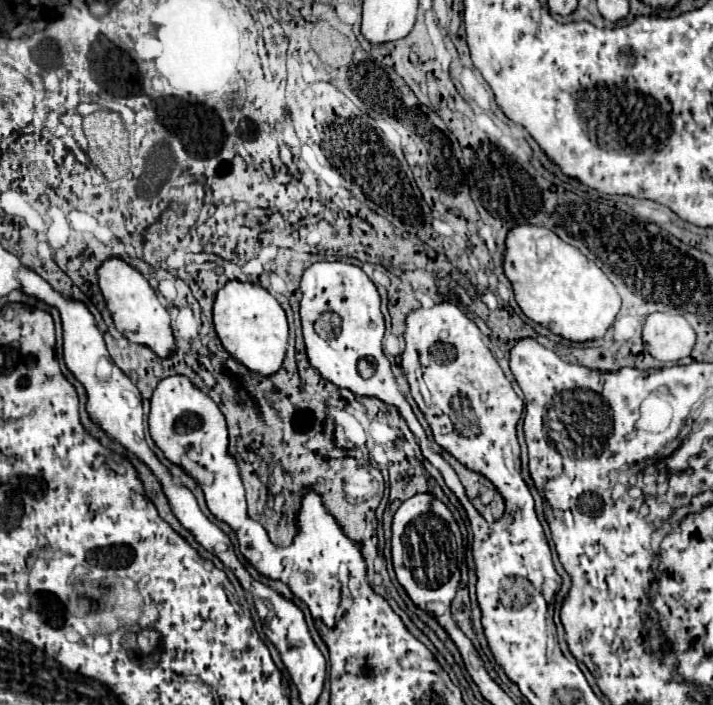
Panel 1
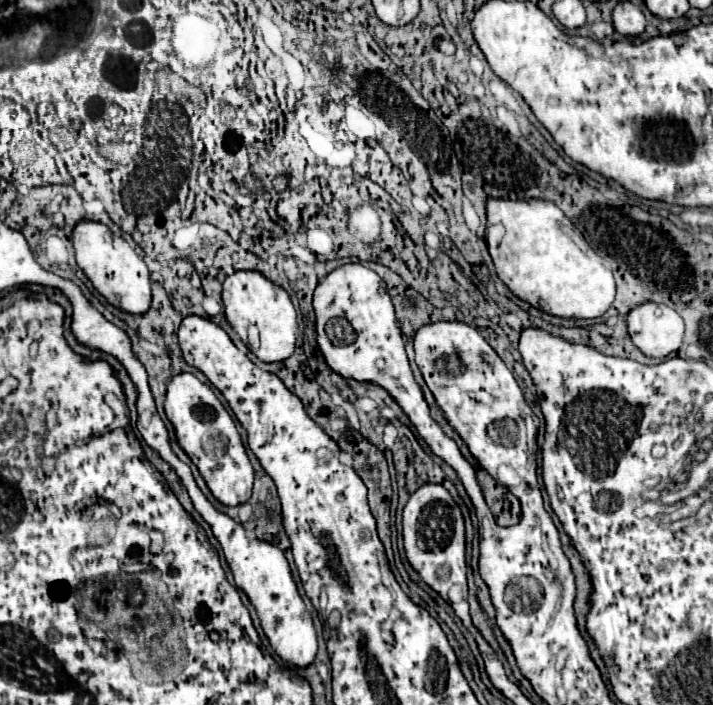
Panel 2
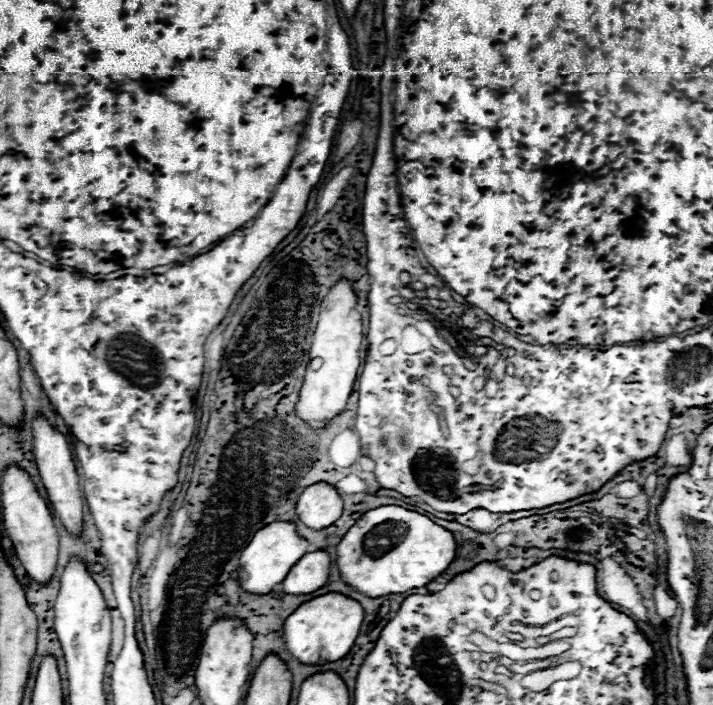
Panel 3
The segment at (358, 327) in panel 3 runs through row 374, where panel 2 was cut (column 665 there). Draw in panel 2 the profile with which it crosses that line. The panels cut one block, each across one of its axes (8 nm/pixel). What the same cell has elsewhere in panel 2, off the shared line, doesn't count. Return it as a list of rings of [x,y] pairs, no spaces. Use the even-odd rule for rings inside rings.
[[[646,302],[626,314],[626,326],[632,342],[652,358],[674,354],[684,336],[682,316],[666,304]]]

